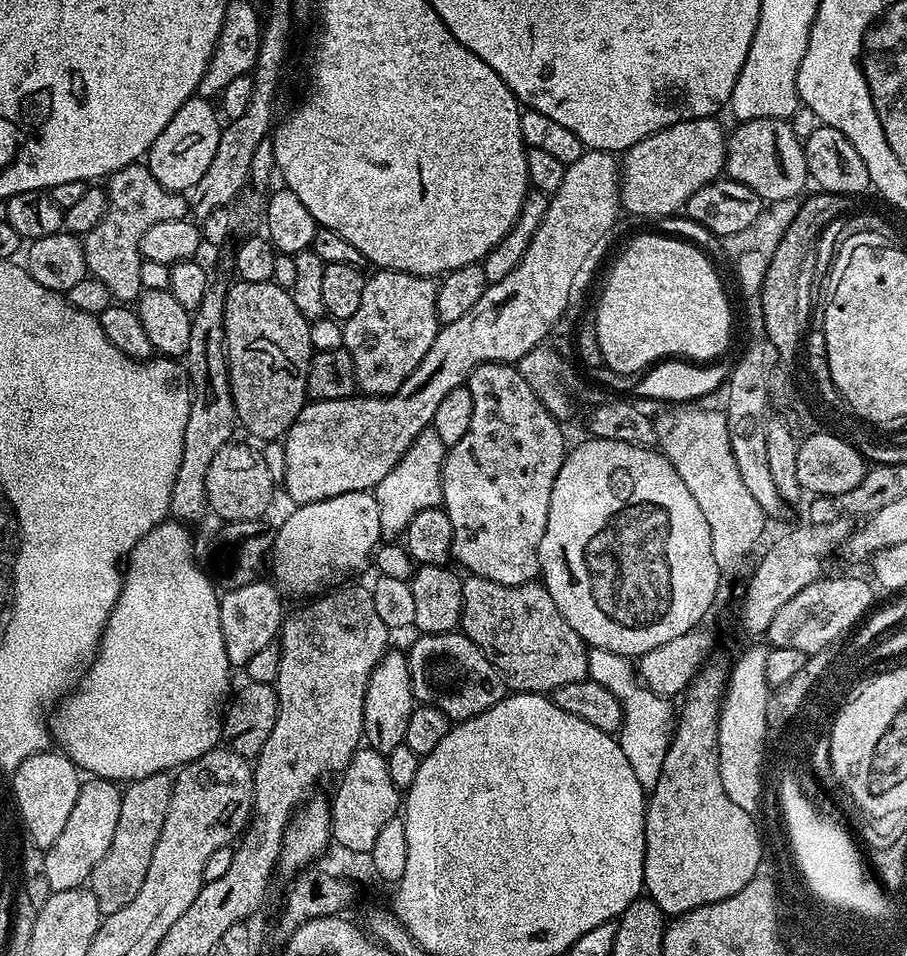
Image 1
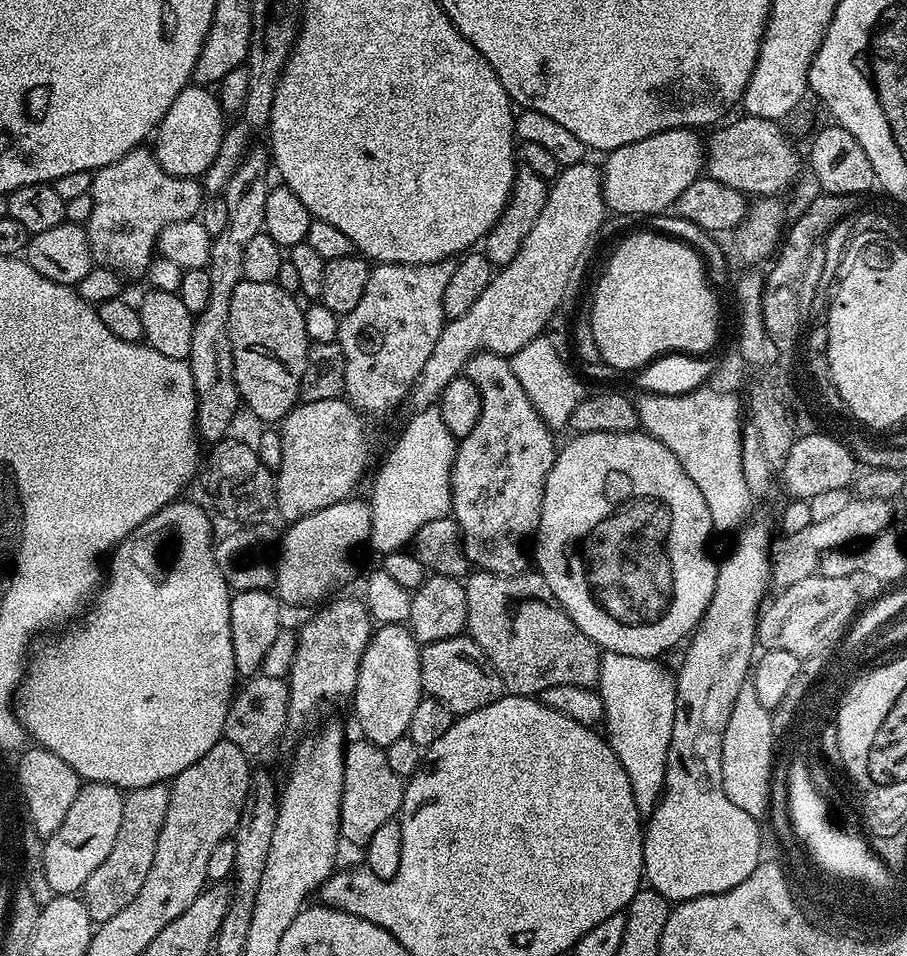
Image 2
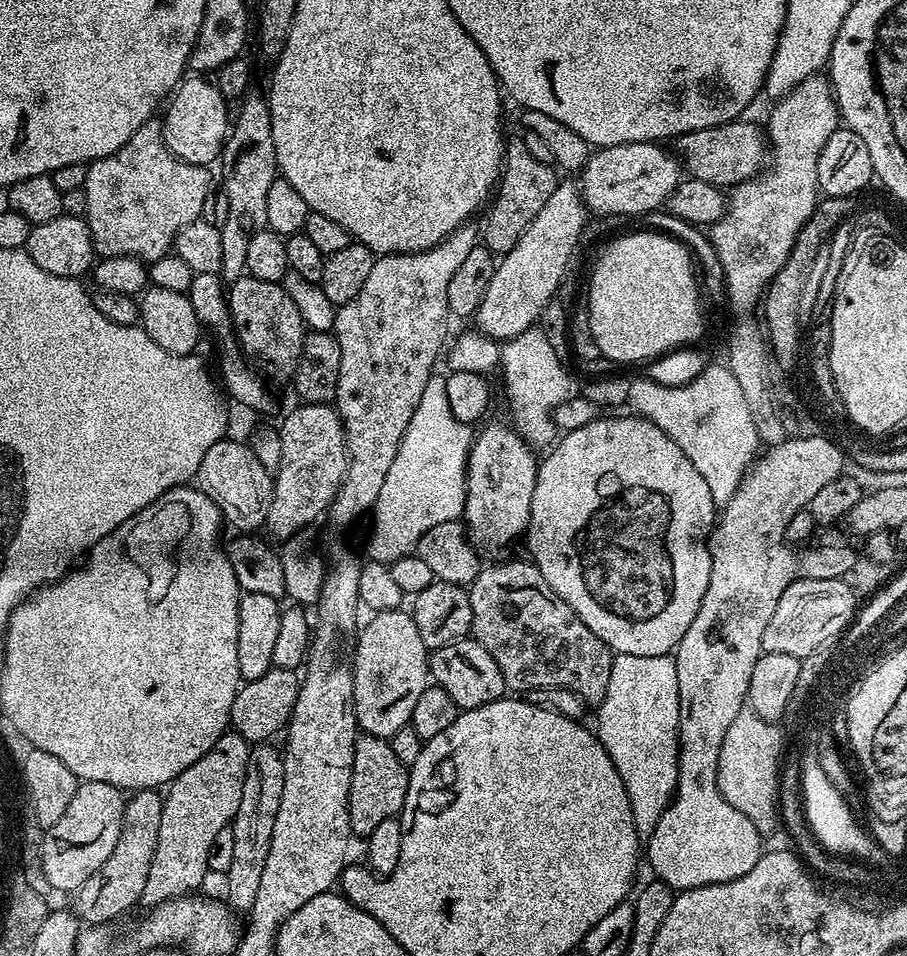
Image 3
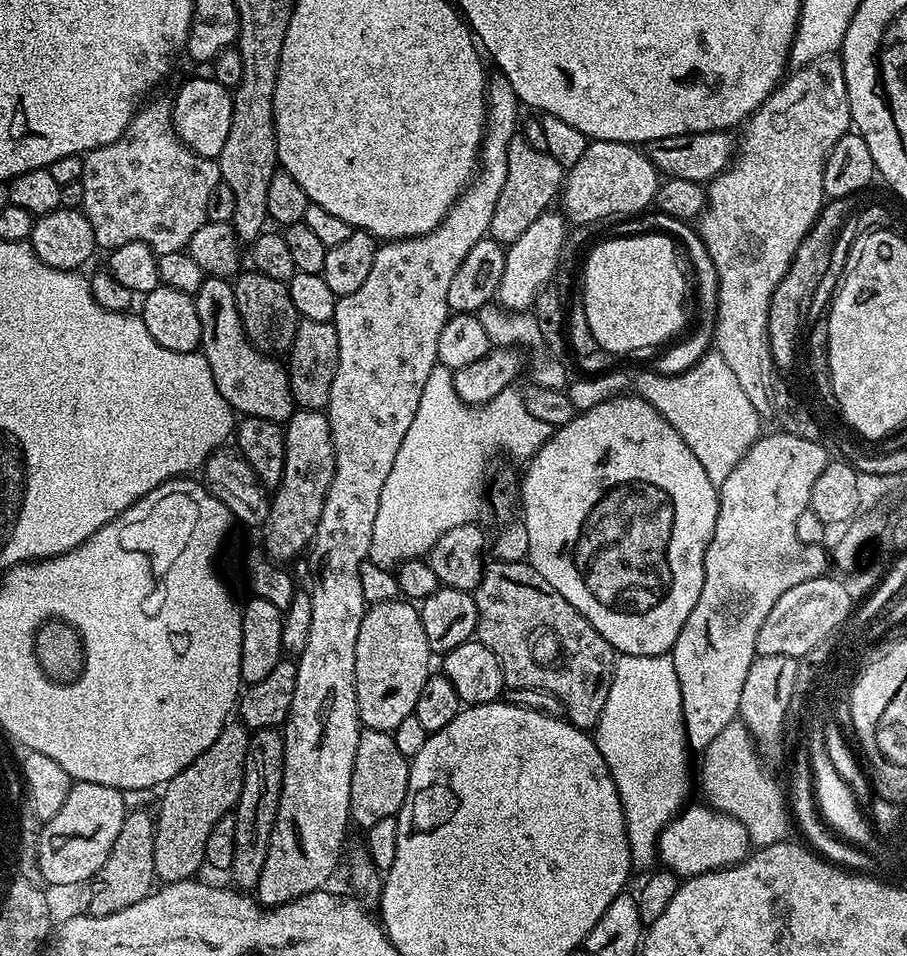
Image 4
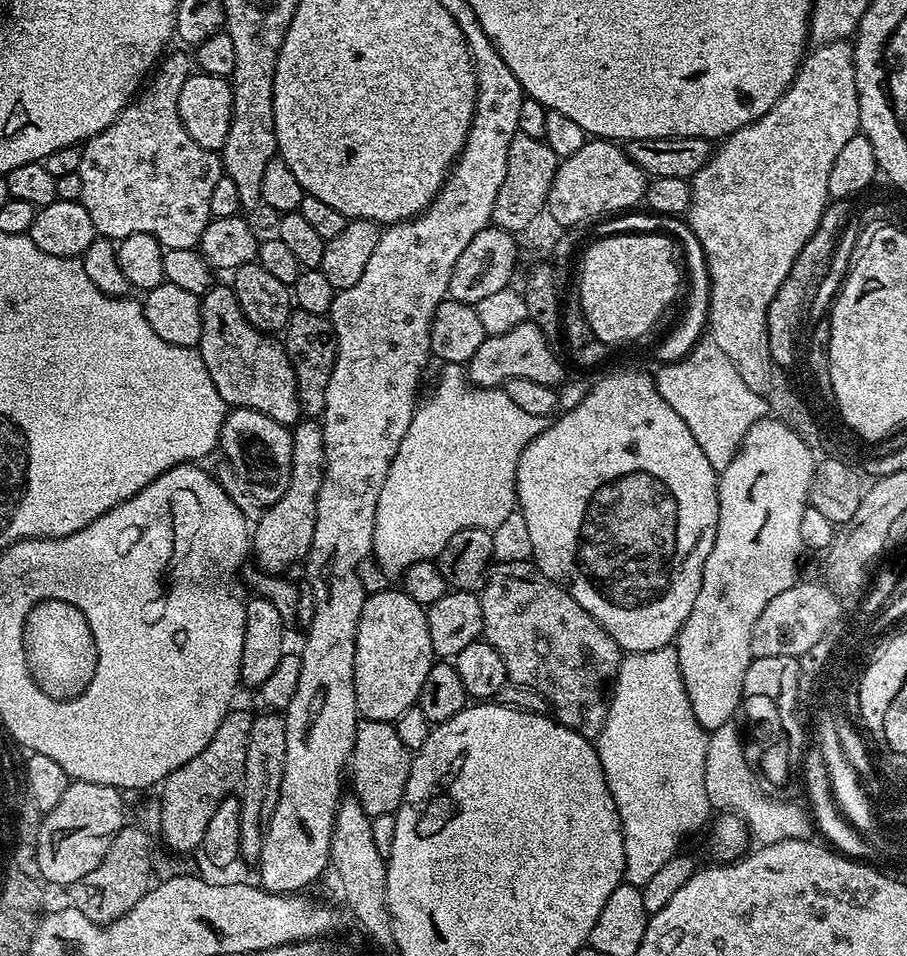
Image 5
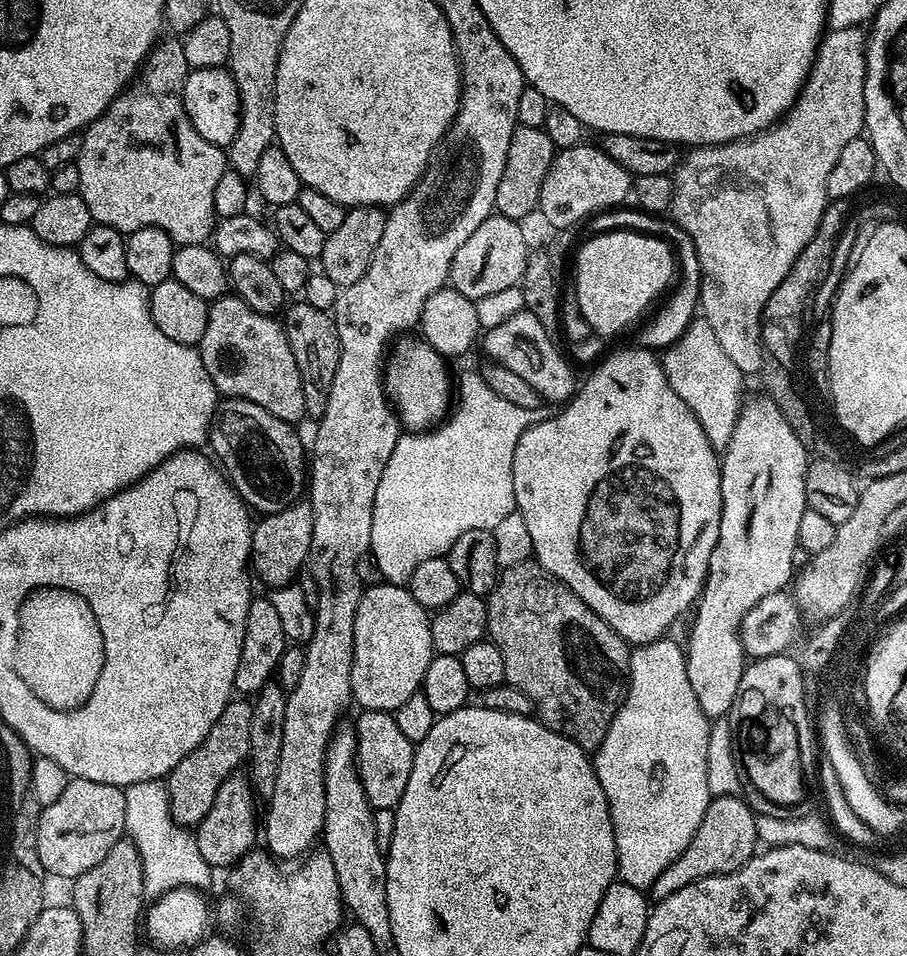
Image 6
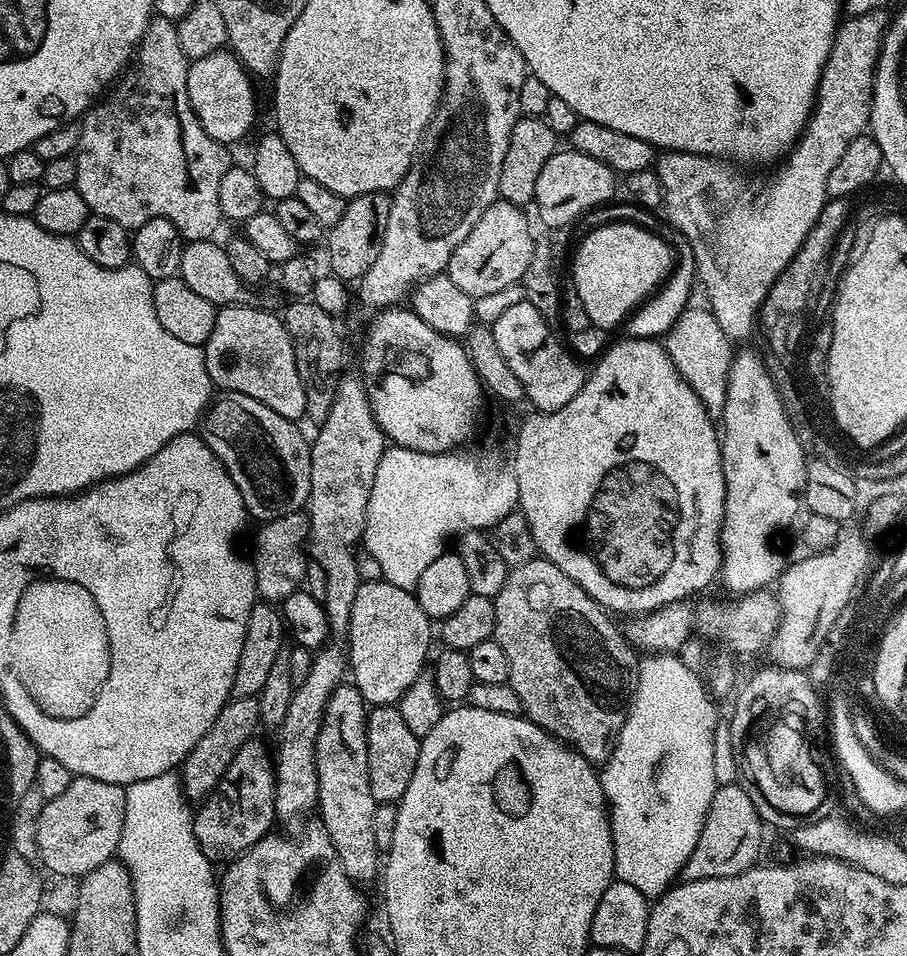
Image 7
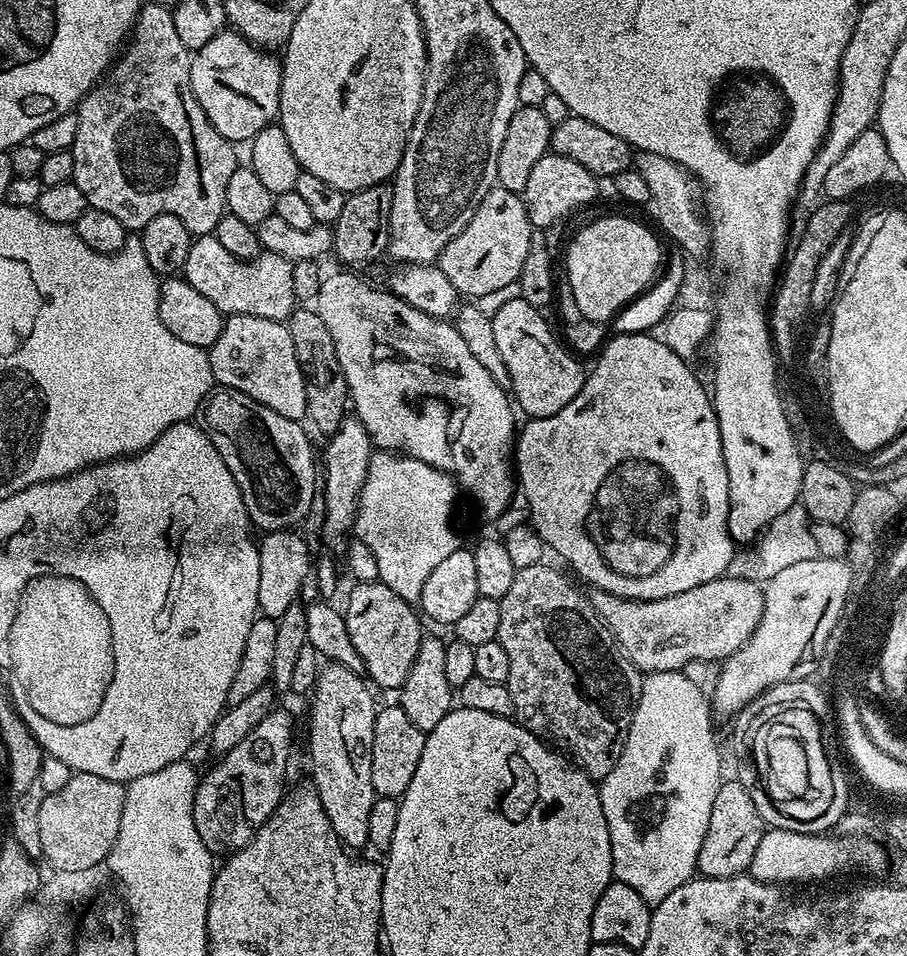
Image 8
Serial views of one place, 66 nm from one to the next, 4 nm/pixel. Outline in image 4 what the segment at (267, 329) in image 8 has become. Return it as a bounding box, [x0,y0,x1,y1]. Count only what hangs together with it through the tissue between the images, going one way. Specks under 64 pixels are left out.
[194,276,294,425]

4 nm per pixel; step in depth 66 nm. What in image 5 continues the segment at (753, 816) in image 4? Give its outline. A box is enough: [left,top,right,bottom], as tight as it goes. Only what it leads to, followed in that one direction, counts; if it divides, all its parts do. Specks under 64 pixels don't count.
[706,723,813,845]

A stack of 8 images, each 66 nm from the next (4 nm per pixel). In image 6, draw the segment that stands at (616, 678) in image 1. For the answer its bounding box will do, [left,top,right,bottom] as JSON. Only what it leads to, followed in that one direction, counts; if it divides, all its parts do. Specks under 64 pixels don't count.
[594,638,712,890]

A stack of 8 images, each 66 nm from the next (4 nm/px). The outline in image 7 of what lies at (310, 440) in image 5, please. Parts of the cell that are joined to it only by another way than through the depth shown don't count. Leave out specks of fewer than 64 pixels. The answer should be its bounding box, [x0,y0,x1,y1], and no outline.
[250,511,310,602]

